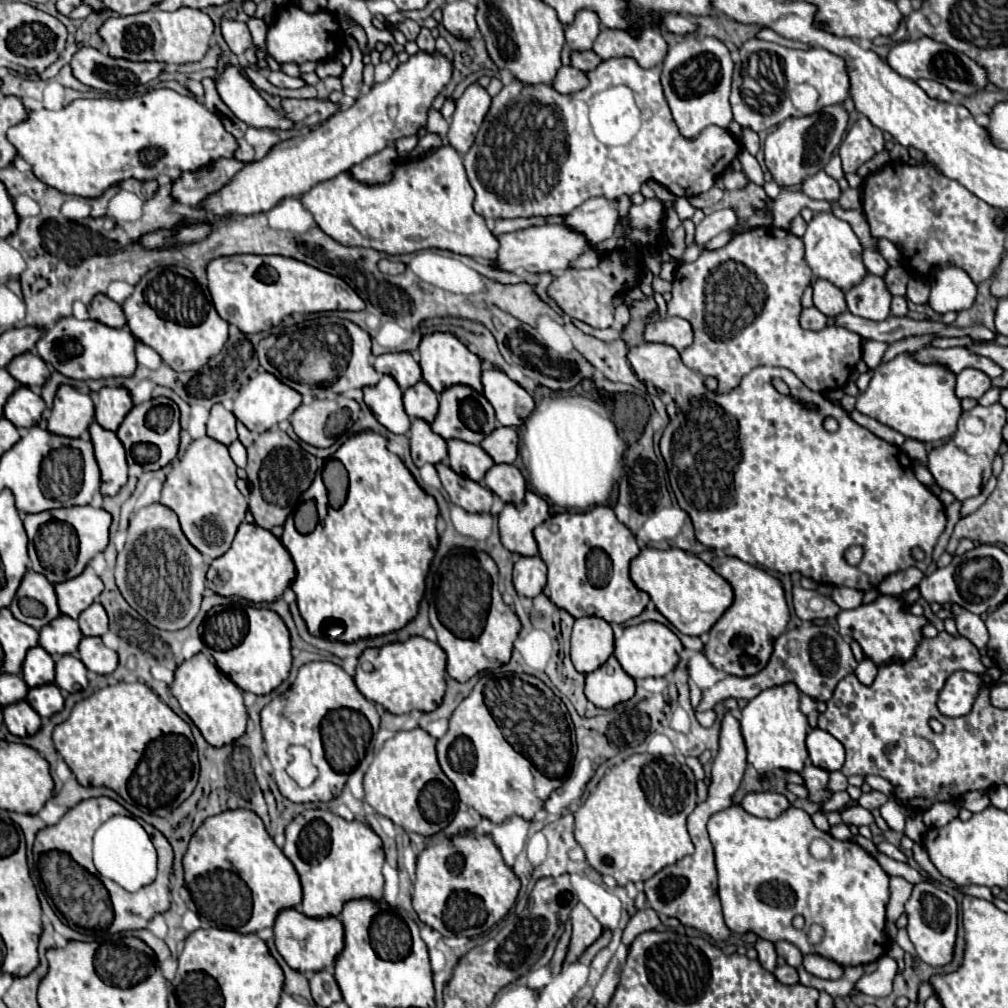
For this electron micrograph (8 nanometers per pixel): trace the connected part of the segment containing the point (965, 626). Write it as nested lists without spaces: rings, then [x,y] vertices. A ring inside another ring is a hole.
[[[953,604],[953,606],[949,608],[949,612],[951,612],[953,618],[955,618],[955,624],[957,624],[959,634],[965,636],[965,638],[969,638],[979,650],[983,650],[983,648],[987,646],[987,640],[989,640],[989,634],[987,634],[987,630],[985,630],[983,620],[981,620],[977,614],[965,610],[965,608],[959,606],[959,604]]]

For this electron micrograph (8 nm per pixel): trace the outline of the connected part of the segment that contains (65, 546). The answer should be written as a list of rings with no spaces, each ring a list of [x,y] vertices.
[[[71,506],[71,508],[59,508],[53,510],[53,520],[59,526],[41,526],[35,536],[35,548],[39,554],[39,560],[43,568],[53,570],[61,578],[75,578],[85,570],[89,560],[97,554],[103,552],[107,546],[109,538],[109,526],[111,526],[111,514],[105,512],[103,508],[93,508],[93,506]]]

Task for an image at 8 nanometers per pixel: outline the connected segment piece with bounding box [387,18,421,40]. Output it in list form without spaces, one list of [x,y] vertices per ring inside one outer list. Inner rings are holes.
[[[405,18],[403,22],[397,22],[397,24],[391,24],[391,22],[389,22],[389,24],[387,24],[387,30],[391,30],[391,28],[399,28],[399,30],[405,34],[407,40],[415,40],[417,34],[419,34],[419,30],[421,30],[419,22],[409,20],[409,18]]]

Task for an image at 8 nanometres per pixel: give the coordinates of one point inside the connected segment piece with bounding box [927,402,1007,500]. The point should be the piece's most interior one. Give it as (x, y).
(962, 465)

